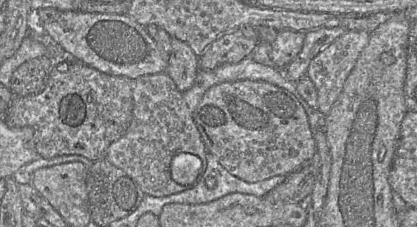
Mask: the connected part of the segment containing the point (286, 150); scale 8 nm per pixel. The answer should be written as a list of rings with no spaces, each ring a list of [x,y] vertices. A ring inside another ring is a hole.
[[[243,80],[235,82],[223,82],[212,86],[205,92],[201,102],[193,112],[193,117],[207,151],[214,154],[220,161],[221,165],[229,173],[249,183],[263,181],[277,175],[287,176],[300,168],[306,161],[313,158],[316,154],[316,141],[314,138],[314,133],[310,127],[308,116],[302,105],[290,92],[264,81]]]

